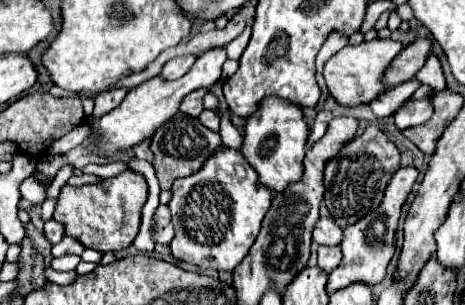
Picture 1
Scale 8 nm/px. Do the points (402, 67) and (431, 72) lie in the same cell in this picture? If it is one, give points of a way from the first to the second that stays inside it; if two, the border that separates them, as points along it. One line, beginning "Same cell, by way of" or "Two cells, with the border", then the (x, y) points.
Two cells, with the border (416, 77), (417, 72), (419, 72), (419, 70), (425, 65), (425, 62), (427, 61), (427, 58), (430, 56), (431, 53)

